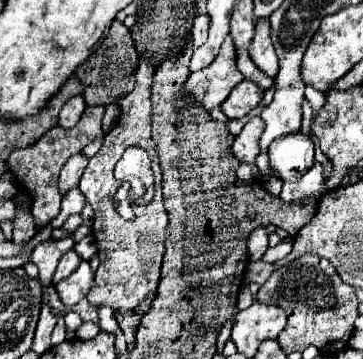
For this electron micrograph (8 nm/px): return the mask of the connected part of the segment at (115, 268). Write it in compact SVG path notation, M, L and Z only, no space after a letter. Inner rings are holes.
M147 55L139 61L135 73L135 89L119 101L121 117L113 131L109 131L103 139L103 145L95 157L89 159L89 165L81 177L79 189L87 197L87 203L95 211L93 219L93 237L99 255L99 269L95 273L93 287L87 293L87 299L95 307L111 307L111 309L137 309L143 299L149 297L161 279L161 261L165 253L165 229L167 229L167 211L163 207L161 197L161 167L155 151L155 143L151 139L151 85L153 85L155 67ZM127 147L143 147L151 153L153 173L155 173L155 199L149 205L133 205L137 219L125 221L113 205L113 197L119 189L119 181L113 177L113 169L121 159Z

